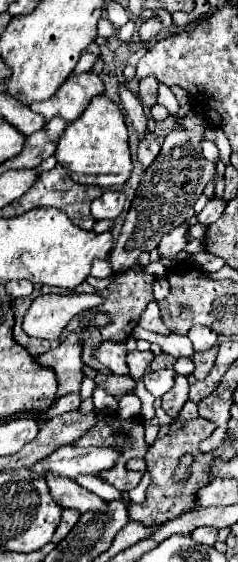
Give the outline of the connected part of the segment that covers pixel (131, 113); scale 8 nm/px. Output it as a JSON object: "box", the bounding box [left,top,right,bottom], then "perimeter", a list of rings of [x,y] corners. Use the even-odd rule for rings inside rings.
{"box":[120,85,148,141],"perimeter":[[[120,85],[120,99],[122,99],[122,105],[124,105],[124,111],[132,123],[132,127],[136,129],[138,133],[138,139],[142,141],[144,133],[146,133],[146,127],[148,127],[148,119],[144,115],[144,105],[142,101],[138,99],[138,95],[130,89],[126,89],[124,85]]]}

